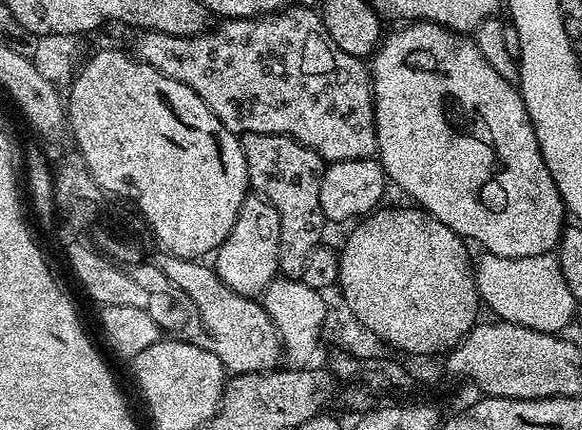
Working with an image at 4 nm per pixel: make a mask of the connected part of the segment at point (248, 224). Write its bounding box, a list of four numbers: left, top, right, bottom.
[213,195,281,298]

